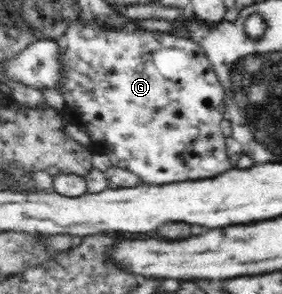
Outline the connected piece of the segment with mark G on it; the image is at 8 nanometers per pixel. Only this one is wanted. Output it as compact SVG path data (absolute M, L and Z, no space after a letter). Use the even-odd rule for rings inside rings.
M78 16L68 29L57 40L61 47L61 61L65 65L65 80L60 82L60 93L65 99L65 116L75 126L83 129L91 138L94 151L106 154L111 160L112 167L127 170L139 176L146 185L165 185L173 182L200 181L205 178L215 178L233 169L229 165L226 150L226 138L221 131L221 120L224 118L224 86L212 69L202 46L189 37L179 37L161 31L144 31L139 29L135 21L129 21L122 27L101 27L99 23L85 21Z

